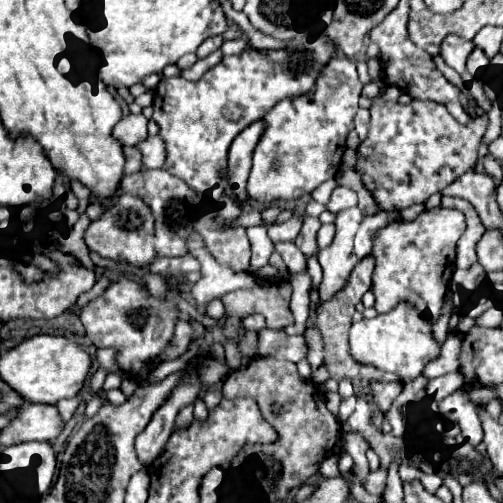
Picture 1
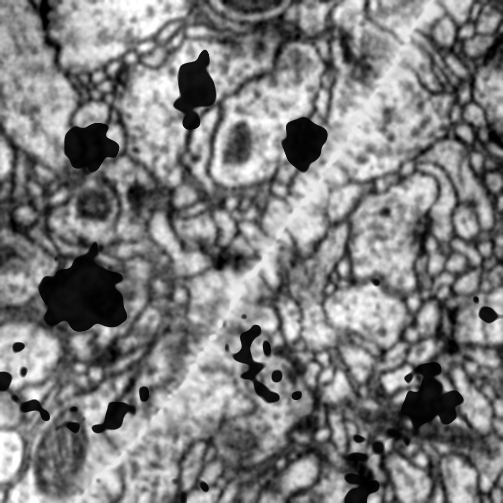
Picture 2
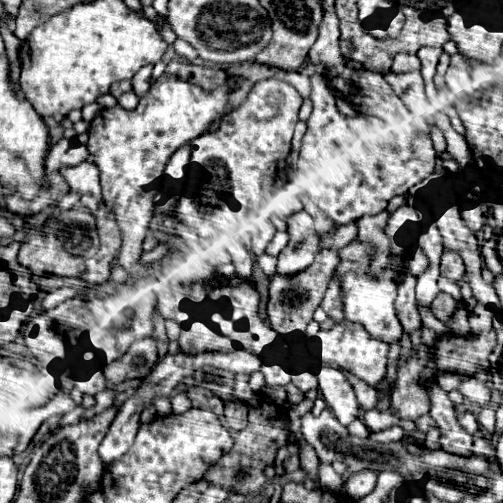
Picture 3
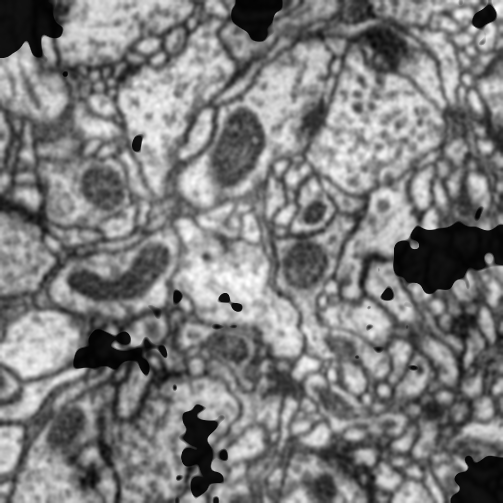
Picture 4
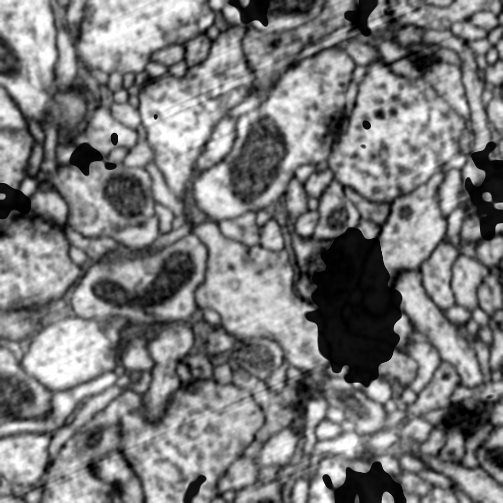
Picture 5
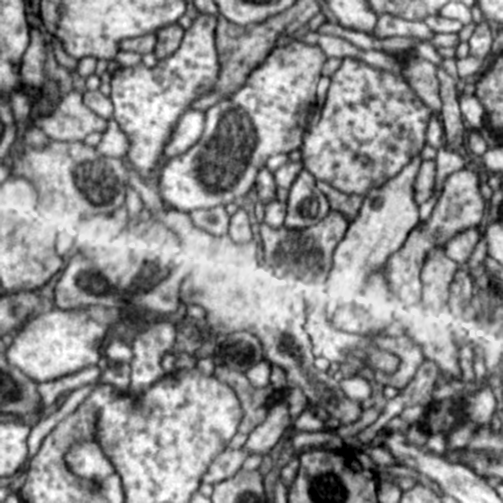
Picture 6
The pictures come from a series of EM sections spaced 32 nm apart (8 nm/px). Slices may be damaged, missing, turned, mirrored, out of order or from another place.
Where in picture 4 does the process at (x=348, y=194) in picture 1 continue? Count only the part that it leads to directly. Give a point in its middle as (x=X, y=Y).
(x=294, y=177)

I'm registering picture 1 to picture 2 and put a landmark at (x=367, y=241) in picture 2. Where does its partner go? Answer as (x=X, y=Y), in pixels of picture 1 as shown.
(x=394, y=273)

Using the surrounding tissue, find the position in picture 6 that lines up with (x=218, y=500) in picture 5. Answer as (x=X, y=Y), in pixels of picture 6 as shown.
(x=198, y=493)

